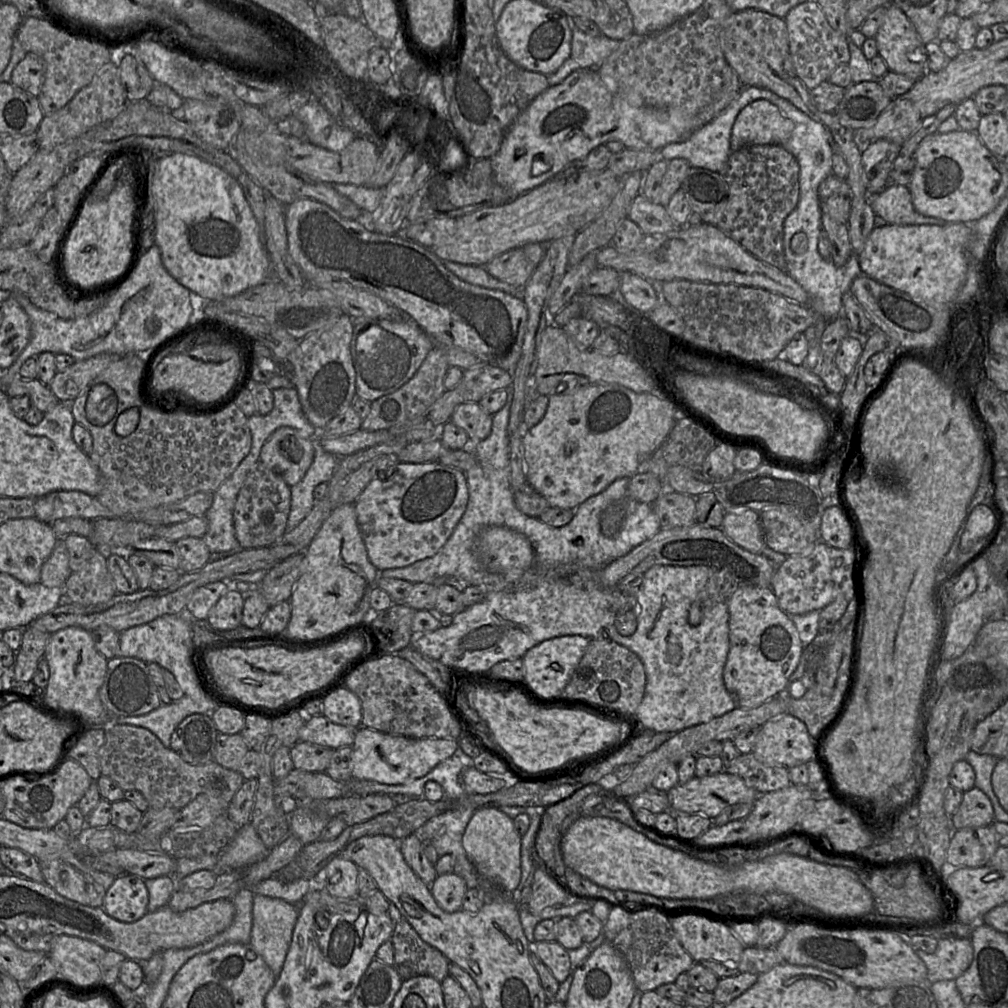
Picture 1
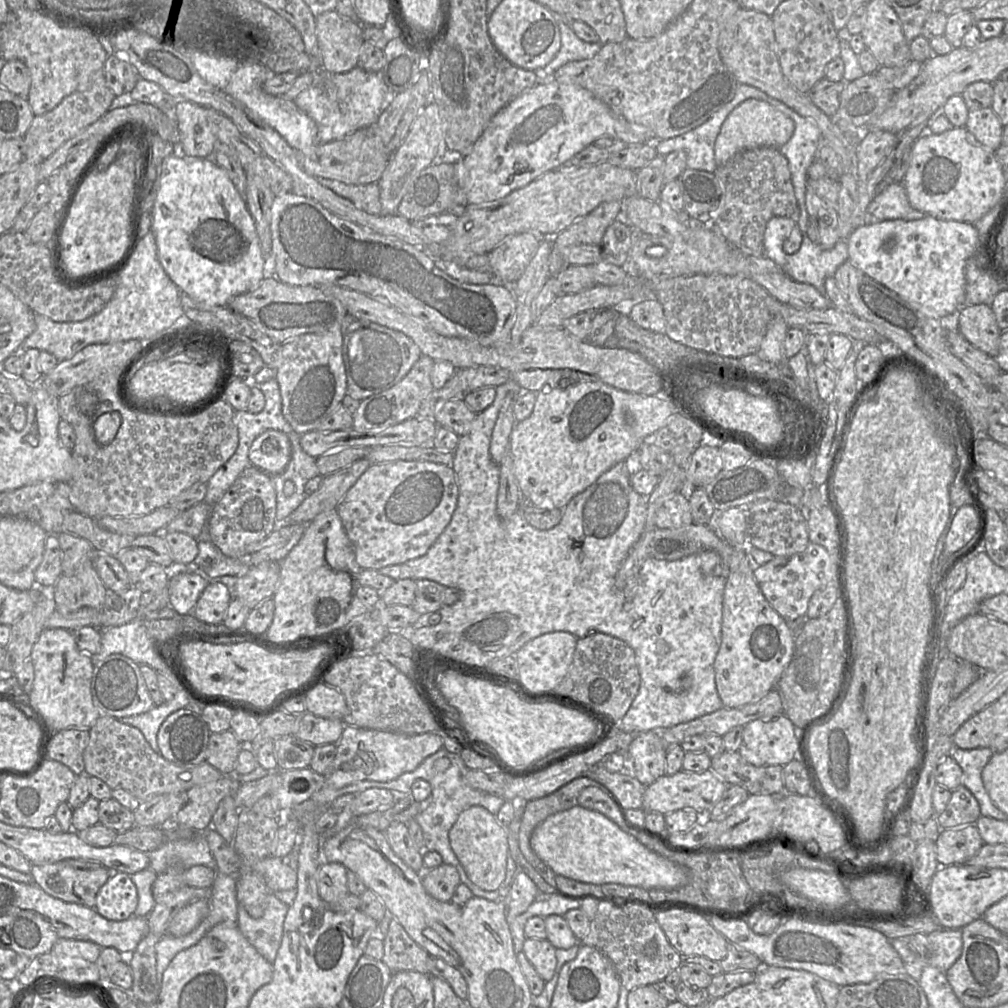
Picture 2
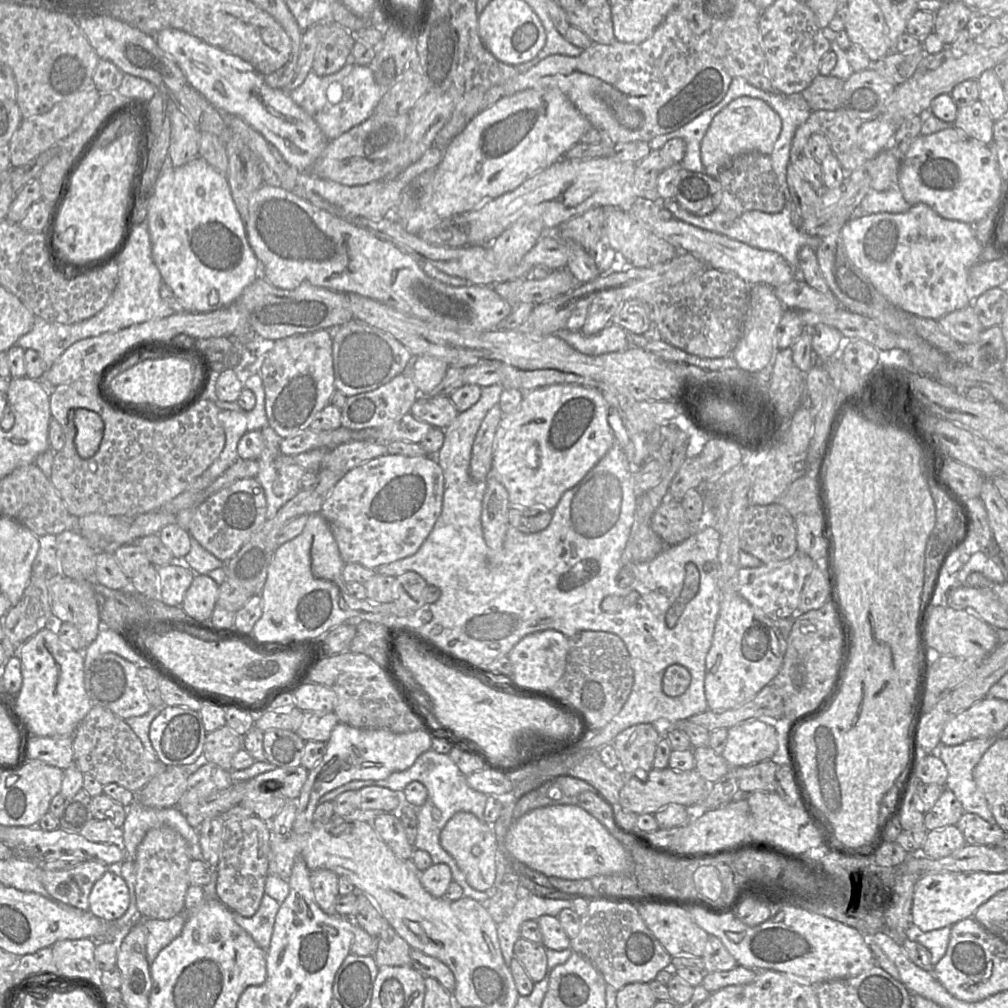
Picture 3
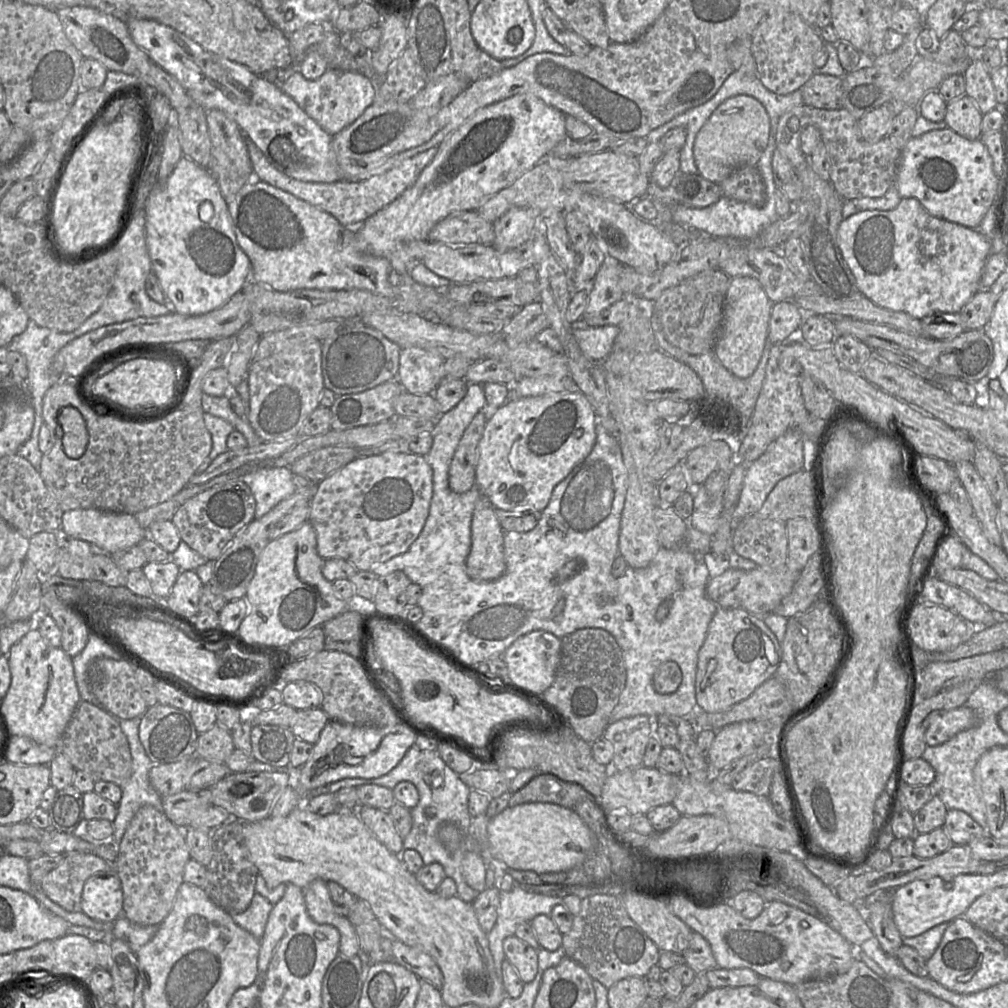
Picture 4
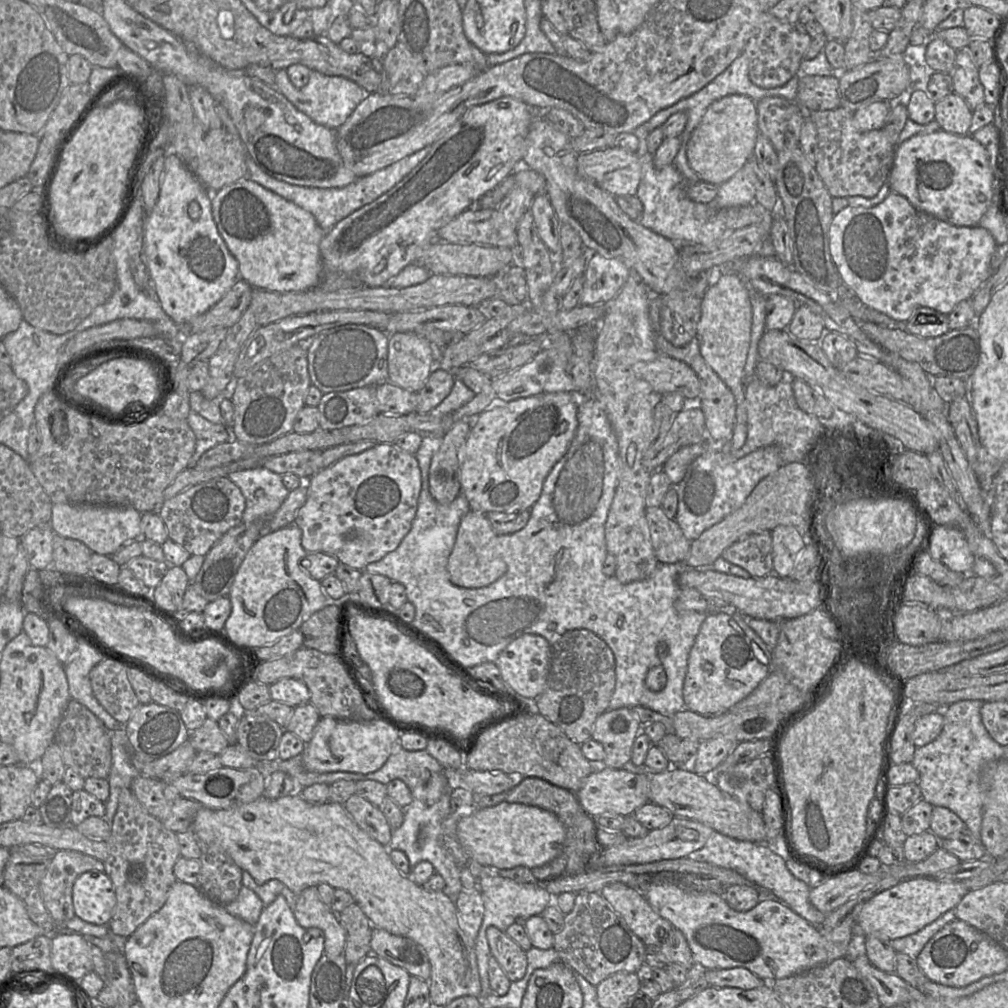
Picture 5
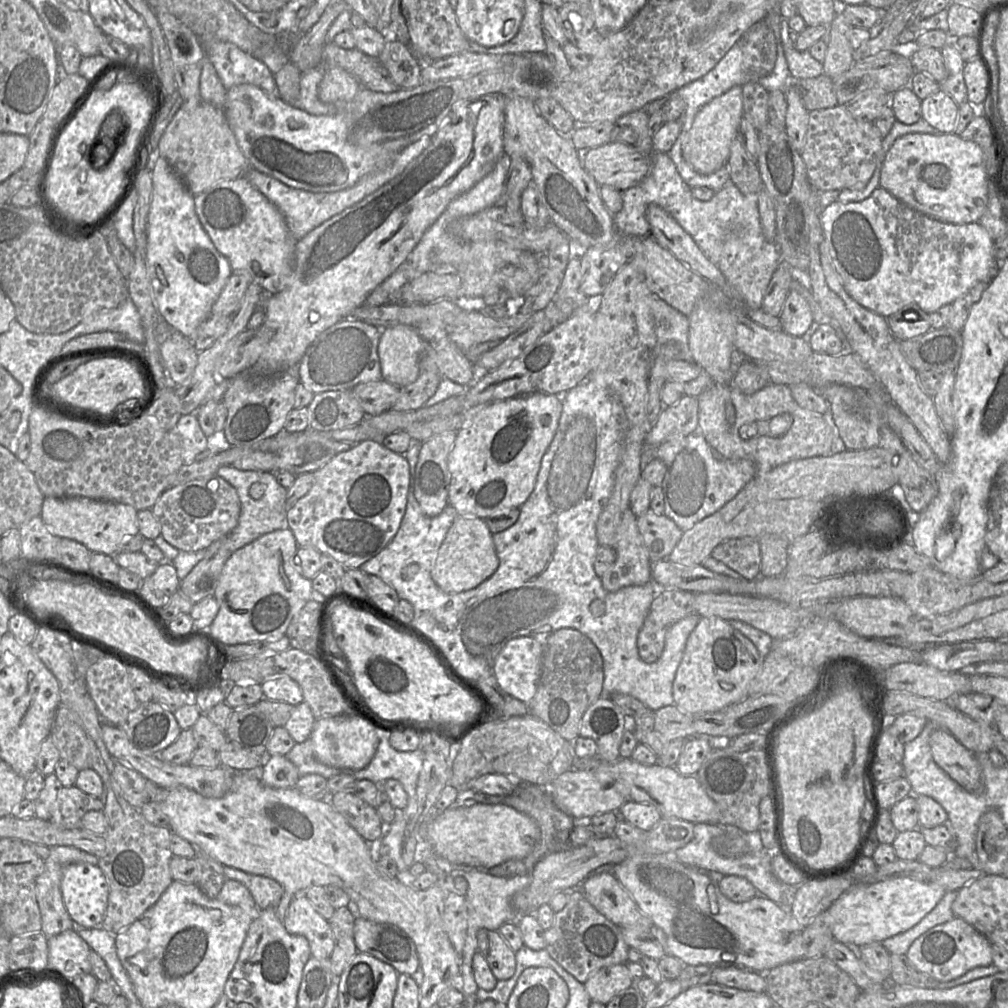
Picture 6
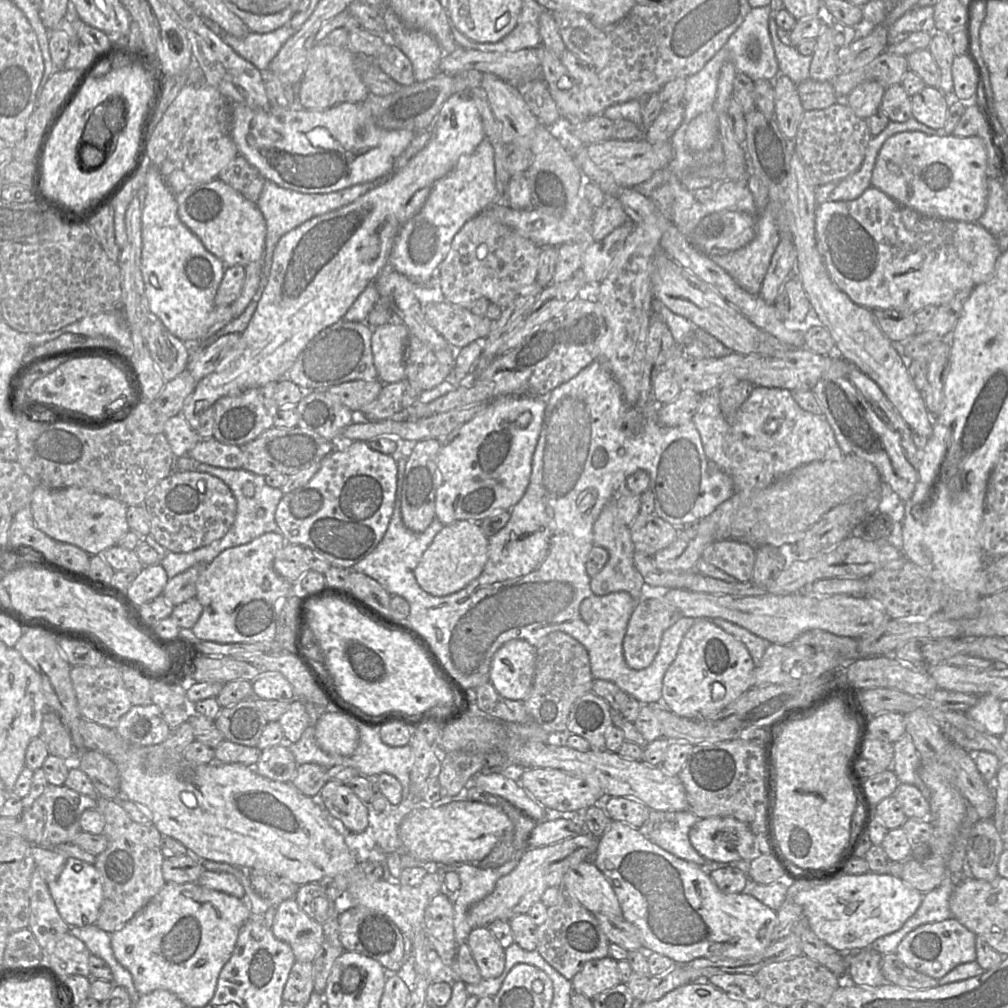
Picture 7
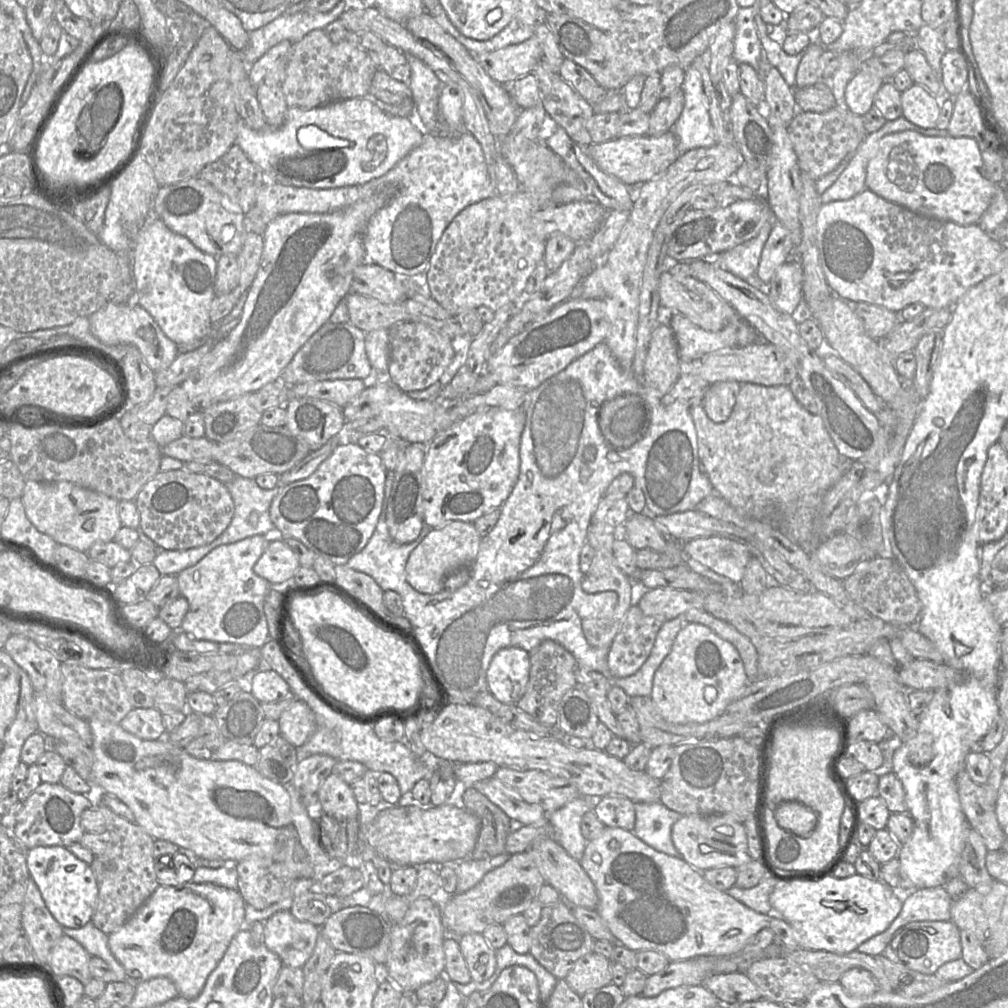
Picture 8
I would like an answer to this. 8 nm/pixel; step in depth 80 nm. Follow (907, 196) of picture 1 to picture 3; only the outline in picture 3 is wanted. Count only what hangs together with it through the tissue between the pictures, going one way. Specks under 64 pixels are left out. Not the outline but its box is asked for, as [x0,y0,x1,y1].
[860,186,911,214]

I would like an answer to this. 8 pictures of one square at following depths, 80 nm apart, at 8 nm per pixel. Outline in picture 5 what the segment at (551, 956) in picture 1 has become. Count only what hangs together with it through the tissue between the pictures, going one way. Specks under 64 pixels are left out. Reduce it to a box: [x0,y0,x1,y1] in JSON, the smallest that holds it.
[486,927,527,982]

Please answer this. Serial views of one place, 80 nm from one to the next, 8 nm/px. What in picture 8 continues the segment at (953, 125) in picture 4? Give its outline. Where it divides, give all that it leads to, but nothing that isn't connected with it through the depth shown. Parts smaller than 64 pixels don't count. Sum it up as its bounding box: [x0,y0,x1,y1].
[901,84,940,128]

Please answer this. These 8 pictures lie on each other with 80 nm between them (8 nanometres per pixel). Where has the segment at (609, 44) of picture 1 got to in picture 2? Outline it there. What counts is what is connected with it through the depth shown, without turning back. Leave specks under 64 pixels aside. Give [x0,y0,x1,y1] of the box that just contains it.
[535,19,602,82]

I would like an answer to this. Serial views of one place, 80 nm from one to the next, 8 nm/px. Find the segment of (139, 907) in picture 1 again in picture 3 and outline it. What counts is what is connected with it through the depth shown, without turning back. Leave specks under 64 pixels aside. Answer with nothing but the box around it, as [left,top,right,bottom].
[89,870,130,922]

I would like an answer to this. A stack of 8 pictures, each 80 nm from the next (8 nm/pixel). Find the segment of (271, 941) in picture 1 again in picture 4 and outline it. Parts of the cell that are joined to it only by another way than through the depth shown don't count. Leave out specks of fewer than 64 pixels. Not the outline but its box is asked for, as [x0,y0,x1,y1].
[228,893,273,940]

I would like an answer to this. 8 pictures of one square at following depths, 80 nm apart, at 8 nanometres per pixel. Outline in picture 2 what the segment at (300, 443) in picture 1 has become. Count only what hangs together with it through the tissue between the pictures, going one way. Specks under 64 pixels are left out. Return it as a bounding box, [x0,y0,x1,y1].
[250,429,293,473]

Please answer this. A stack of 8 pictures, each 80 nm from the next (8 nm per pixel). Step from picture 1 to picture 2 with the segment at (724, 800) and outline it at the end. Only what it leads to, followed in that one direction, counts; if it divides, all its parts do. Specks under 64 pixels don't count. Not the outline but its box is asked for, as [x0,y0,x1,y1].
[642,769,734,814]

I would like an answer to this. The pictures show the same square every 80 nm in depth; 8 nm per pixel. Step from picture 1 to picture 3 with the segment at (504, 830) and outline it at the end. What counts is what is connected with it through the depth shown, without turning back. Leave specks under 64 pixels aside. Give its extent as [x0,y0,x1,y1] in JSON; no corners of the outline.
[440,812,498,891]

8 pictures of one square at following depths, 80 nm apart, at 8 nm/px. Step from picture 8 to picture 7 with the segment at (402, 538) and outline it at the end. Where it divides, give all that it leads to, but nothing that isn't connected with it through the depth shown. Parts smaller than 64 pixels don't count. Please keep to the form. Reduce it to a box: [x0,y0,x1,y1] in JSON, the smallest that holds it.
[395,439,442,532]

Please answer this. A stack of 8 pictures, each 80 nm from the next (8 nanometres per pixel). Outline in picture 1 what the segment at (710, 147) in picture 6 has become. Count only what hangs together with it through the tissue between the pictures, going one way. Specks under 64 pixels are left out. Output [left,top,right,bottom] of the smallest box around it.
[730,99,793,151]

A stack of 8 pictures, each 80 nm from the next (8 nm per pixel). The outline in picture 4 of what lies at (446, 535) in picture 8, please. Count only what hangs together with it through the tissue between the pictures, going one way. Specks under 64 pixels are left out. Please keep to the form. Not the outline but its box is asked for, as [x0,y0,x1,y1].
[465,495,506,581]

